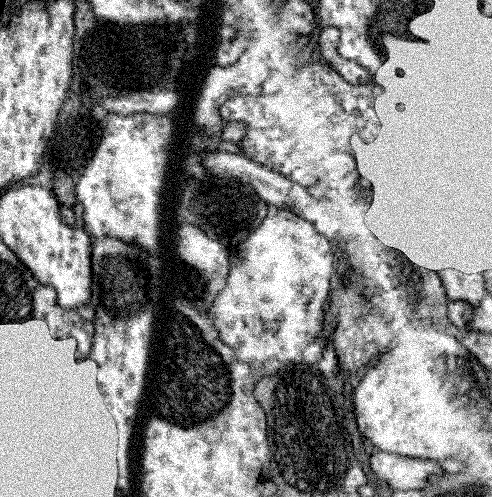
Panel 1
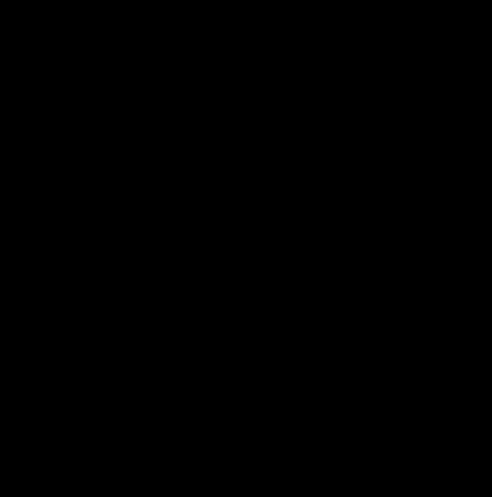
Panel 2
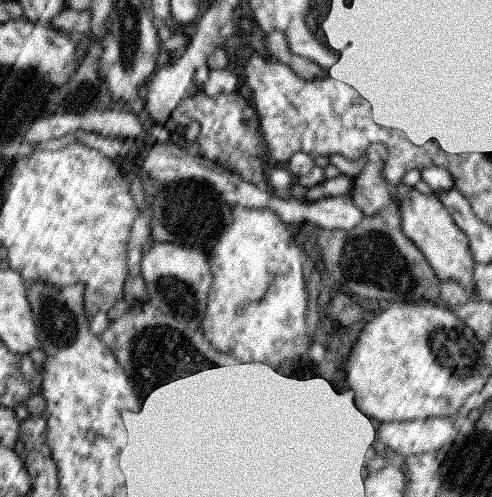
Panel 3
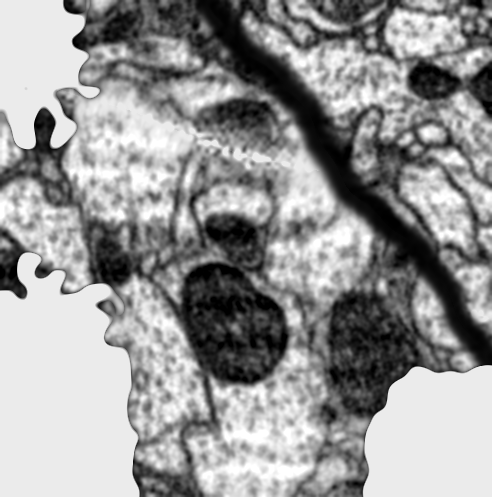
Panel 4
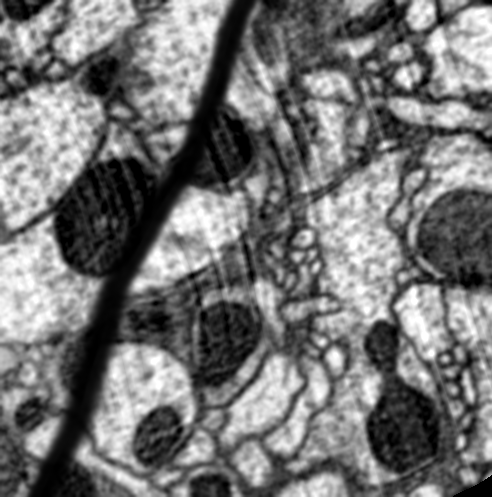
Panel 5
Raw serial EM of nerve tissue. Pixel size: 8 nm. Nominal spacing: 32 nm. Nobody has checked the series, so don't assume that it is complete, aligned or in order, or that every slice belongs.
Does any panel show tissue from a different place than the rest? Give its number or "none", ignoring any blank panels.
none

